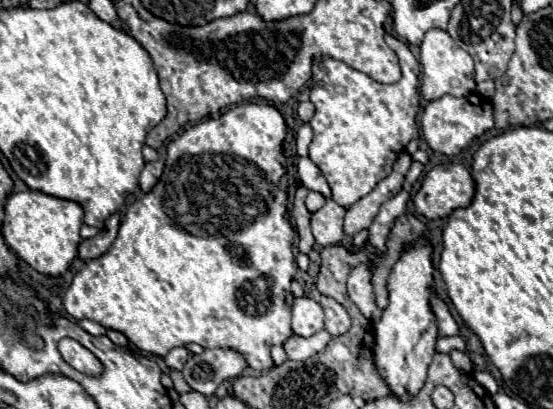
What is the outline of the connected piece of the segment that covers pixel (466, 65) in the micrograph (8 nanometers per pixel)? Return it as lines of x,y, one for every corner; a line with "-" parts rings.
429,30
421,44
423,78
421,78
421,94
427,102
439,100
445,94
451,96
469,96
475,90
475,74
473,74
473,58
455,44
455,40
445,30

